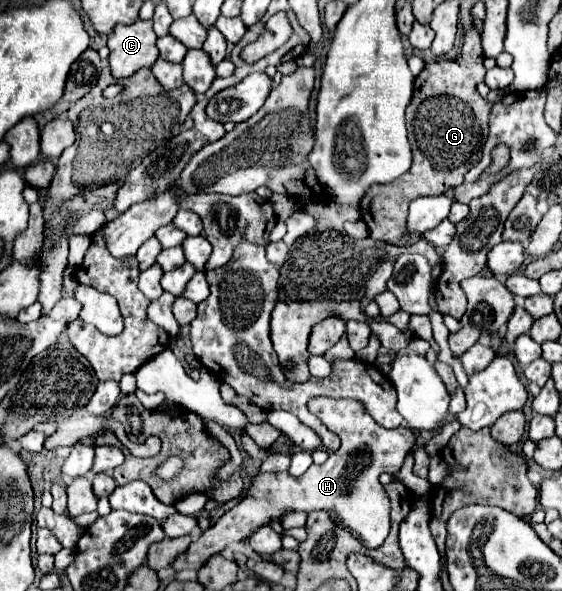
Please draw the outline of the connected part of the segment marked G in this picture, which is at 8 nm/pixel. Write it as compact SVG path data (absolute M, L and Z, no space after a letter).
M469 29L463 39L463 53L455 61L431 61L427 67L415 77L415 93L413 99L407 107L405 119L407 119L407 129L409 129L409 141L411 141L411 151L413 151L413 165L411 169L395 179L393 183L387 185L373 185L367 195L361 200L361 219L365 220L369 237L375 241L383 241L391 245L413 245L421 239L419 233L409 233L407 229L407 209L409 203L417 197L425 195L443 195L447 189L453 189L463 183L463 177L467 169L479 163L481 159L481 147L485 145L487 137L487 117L489 117L489 103L477 93L475 85L483 81L485 77L485 67L483 67L483 49L481 49L481 37L477 29Z

